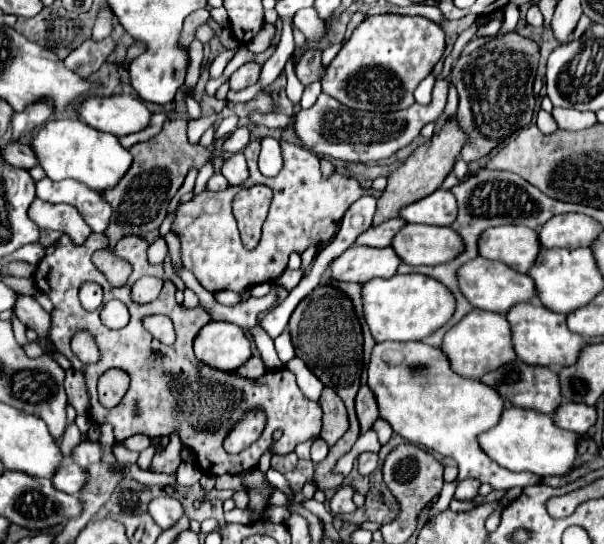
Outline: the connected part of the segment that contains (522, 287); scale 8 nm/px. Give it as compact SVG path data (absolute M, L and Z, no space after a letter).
M477 257L459 269L459 285L473 307L493 313L507 313L511 307L519 303L531 303L533 299L539 297L539 291L527 273L513 271L505 263L491 261L485 257Z

